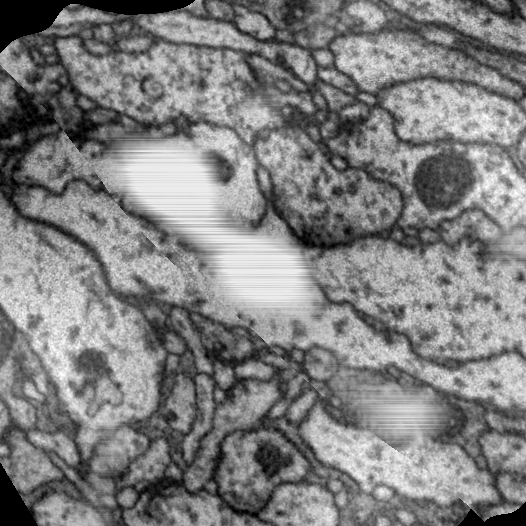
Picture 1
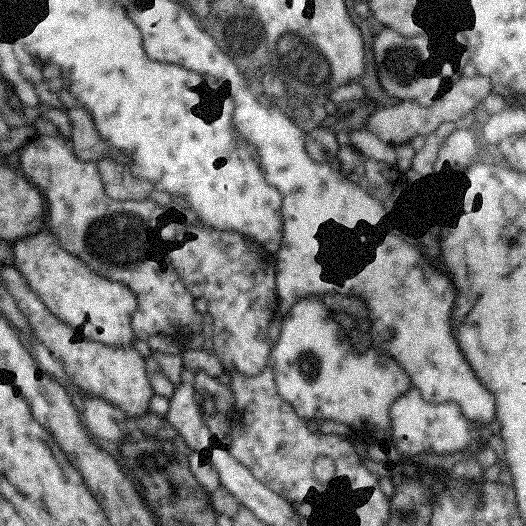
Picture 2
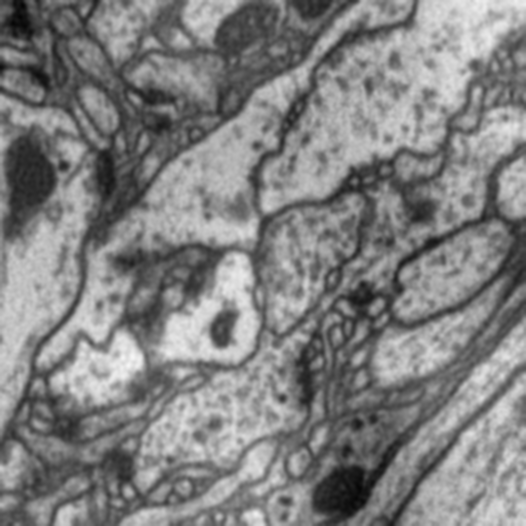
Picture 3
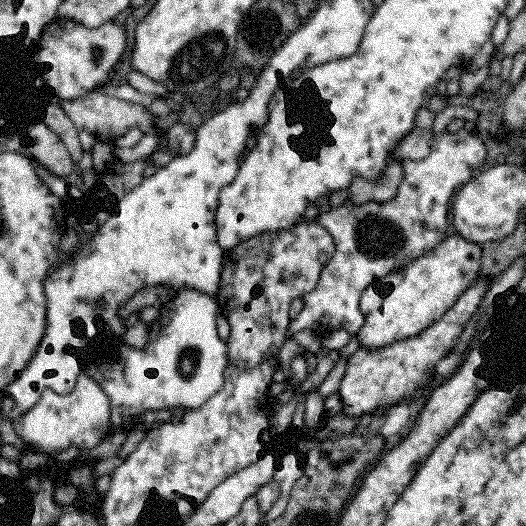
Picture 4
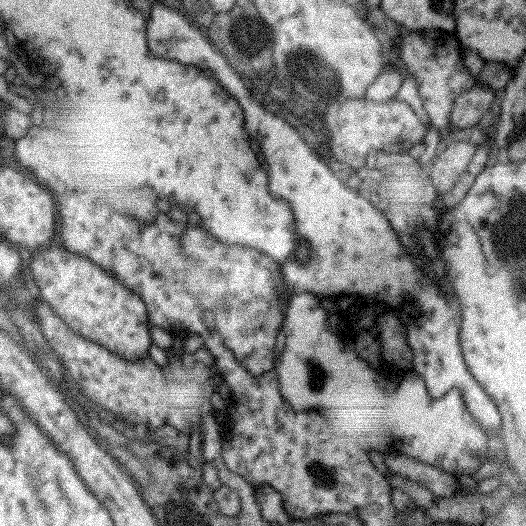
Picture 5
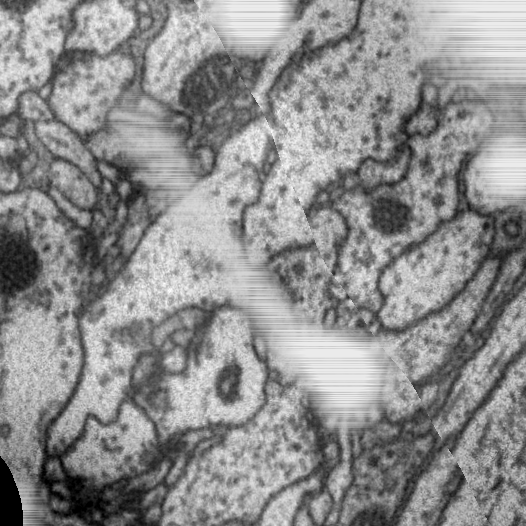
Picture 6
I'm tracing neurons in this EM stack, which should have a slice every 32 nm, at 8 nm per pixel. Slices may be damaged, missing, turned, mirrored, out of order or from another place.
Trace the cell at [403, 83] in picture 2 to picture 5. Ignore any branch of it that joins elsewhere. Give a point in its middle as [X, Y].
[433, 59]

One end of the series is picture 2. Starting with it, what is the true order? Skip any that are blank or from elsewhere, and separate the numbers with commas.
2, 1, 4, 6, 3, 5

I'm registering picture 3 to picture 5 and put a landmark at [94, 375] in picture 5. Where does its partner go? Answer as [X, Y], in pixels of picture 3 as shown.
[441, 345]

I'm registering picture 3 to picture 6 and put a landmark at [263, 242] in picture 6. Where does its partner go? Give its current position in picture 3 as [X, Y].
[279, 191]

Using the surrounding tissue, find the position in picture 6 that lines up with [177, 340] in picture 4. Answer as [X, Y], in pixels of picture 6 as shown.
[216, 360]

